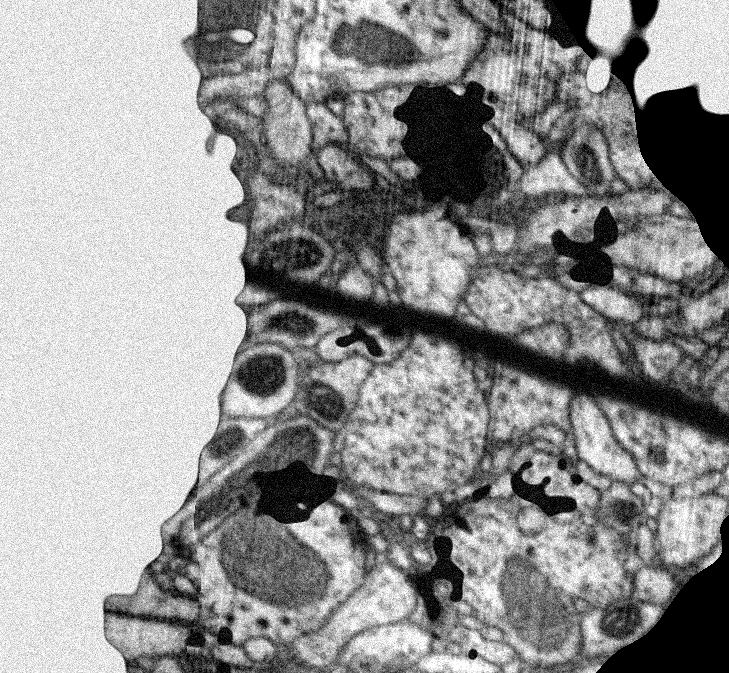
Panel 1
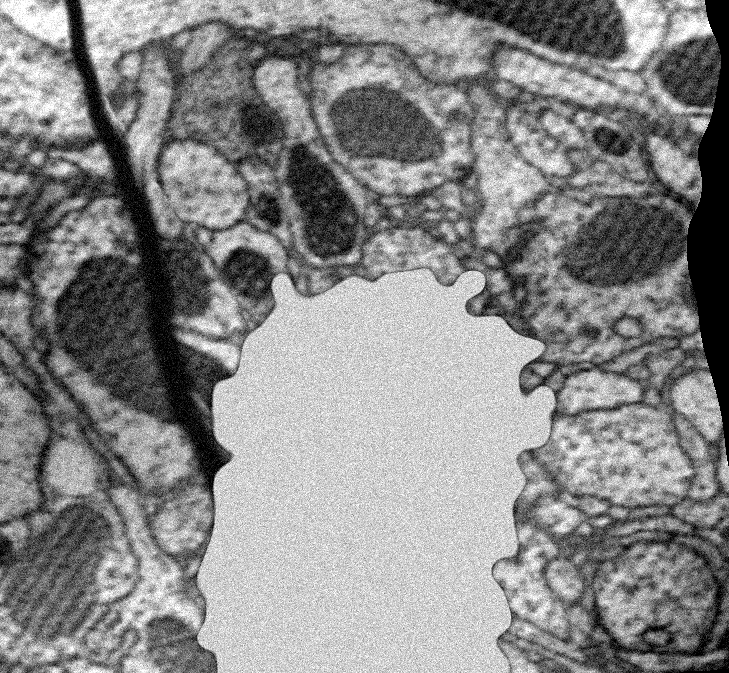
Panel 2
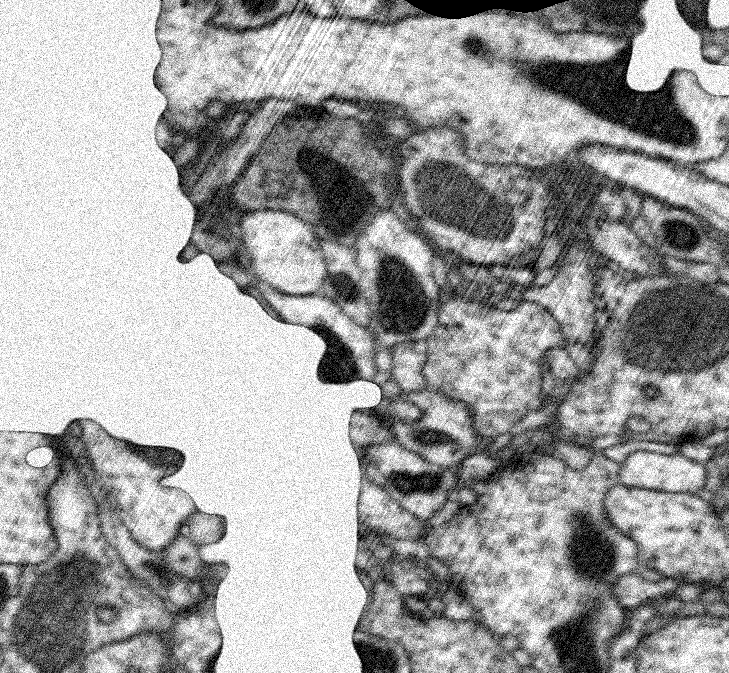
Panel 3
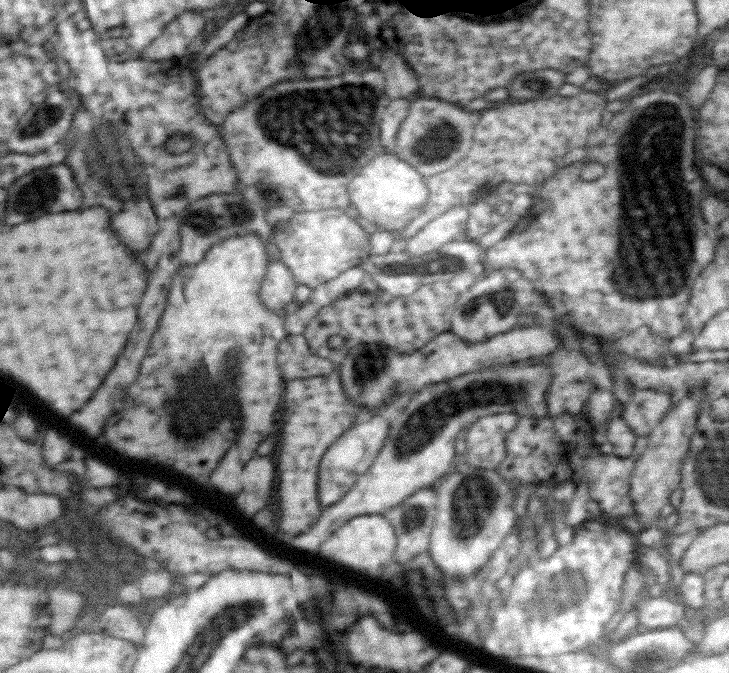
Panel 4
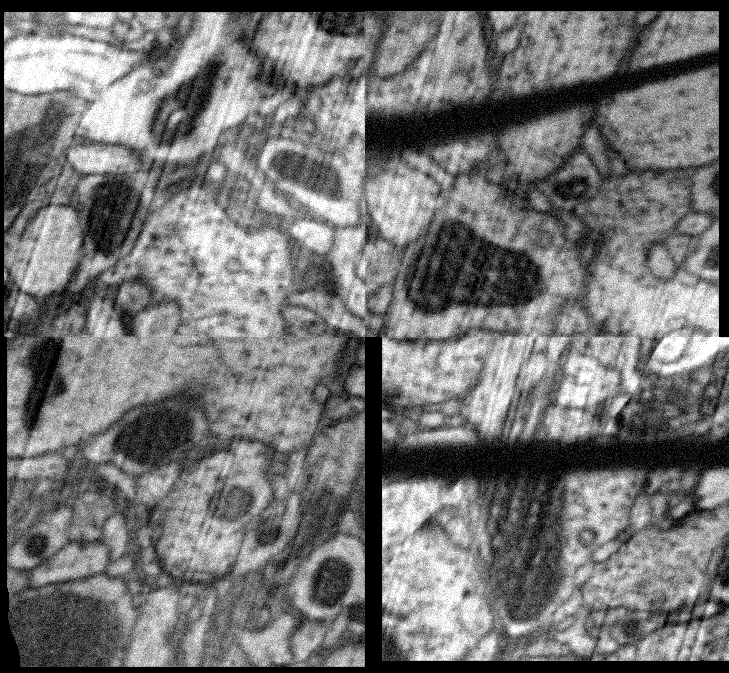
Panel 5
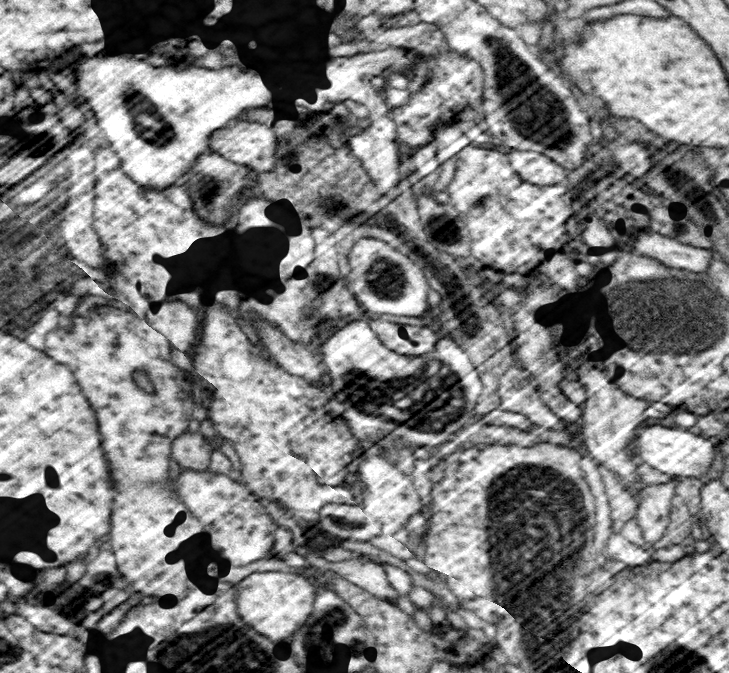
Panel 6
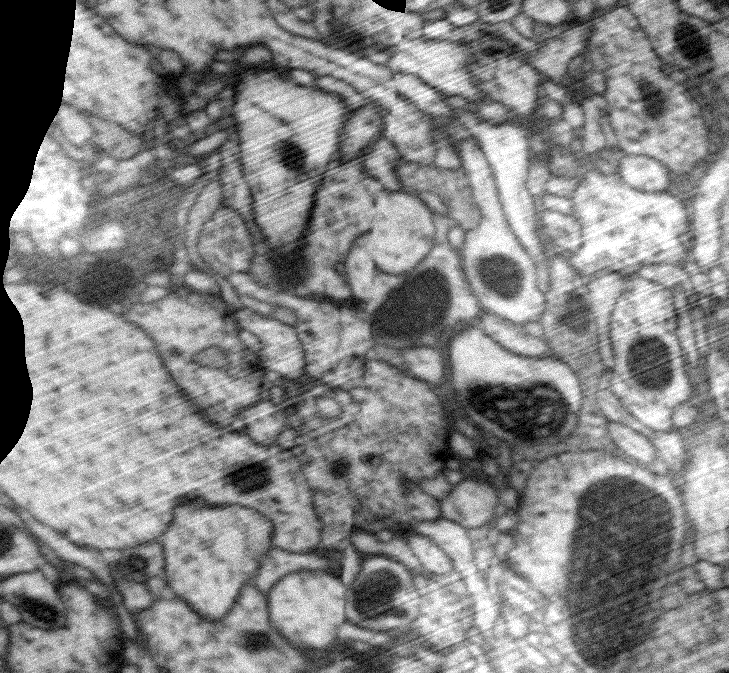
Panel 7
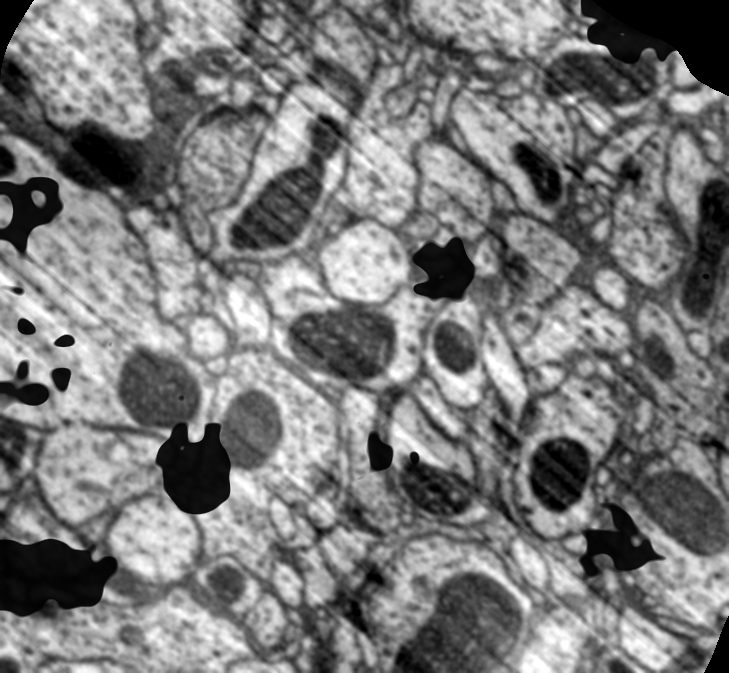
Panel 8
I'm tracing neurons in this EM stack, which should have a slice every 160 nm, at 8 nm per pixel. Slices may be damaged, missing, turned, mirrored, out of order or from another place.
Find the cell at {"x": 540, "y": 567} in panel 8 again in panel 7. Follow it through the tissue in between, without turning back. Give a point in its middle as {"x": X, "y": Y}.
{"x": 636, "y": 445}

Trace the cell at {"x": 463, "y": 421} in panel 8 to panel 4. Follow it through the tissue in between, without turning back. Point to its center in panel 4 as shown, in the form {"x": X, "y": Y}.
{"x": 486, "y": 446}

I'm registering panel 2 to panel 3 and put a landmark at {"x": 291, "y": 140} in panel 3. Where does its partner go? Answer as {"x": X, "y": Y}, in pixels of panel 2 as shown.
{"x": 208, "y": 76}

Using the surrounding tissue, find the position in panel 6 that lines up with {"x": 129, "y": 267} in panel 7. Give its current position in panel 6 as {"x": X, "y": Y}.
{"x": 36, "y": 296}

